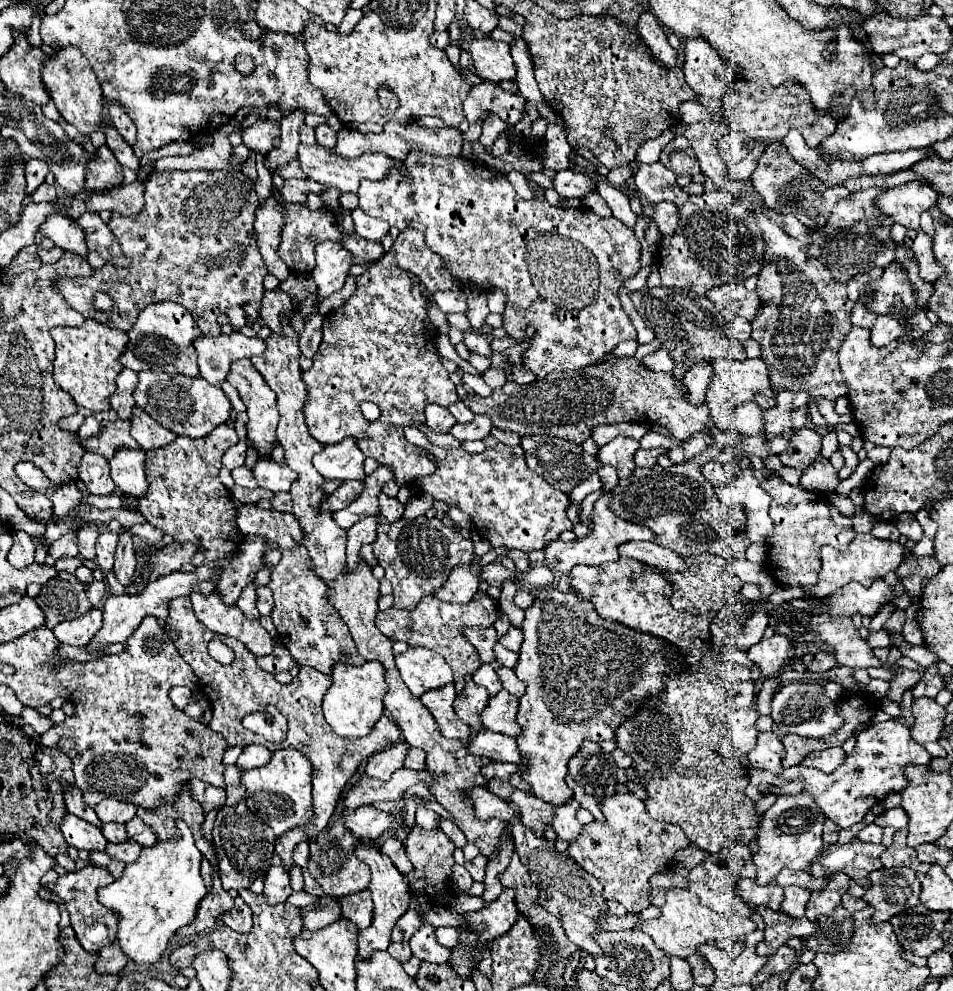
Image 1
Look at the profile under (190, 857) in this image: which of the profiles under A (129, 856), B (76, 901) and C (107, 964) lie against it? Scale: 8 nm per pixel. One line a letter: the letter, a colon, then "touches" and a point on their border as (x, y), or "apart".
A: touches (137, 857)
B: touches (109, 908)
C: touches (122, 950)

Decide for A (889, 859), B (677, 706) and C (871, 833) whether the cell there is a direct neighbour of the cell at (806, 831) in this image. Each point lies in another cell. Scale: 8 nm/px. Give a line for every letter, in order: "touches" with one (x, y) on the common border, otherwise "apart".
A: apart
B: touches (757, 829)
C: apart

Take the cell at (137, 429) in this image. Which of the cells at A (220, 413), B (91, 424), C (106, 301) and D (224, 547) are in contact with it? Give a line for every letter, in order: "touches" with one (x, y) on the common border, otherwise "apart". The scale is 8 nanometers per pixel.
A: touches (156, 420)
B: apart
C: apart
D: touches (162, 446)

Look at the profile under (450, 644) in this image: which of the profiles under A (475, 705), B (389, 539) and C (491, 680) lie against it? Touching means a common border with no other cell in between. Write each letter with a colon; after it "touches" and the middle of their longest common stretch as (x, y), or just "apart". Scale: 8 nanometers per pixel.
A: touches (464, 687)
B: touches (415, 607)
C: touches (475, 671)

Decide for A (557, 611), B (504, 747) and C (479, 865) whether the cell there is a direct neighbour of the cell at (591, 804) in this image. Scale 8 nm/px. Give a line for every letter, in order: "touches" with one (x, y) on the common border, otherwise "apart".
A: touches (568, 768)
B: apart
C: apart

